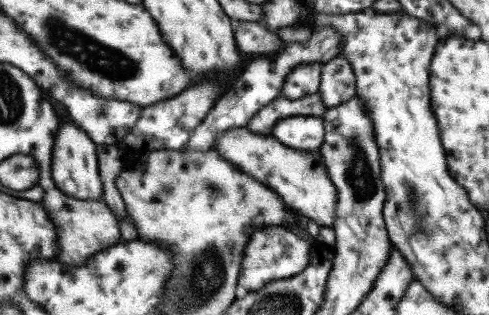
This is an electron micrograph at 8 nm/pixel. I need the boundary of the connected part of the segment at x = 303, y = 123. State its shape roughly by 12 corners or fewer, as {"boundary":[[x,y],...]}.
{"boundary":[[286,117],[273,136],[298,151],[319,150],[321,117]]}

